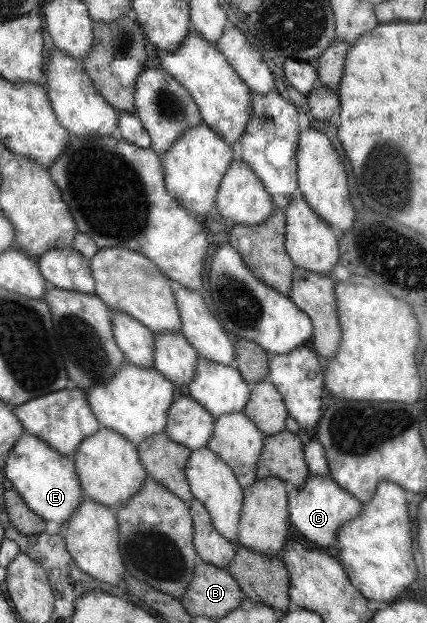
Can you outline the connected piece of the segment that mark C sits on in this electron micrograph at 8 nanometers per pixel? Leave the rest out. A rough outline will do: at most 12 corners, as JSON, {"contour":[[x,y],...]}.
{"contour":[[329,476],[290,490],[290,523],[321,550],[362,503]]}

